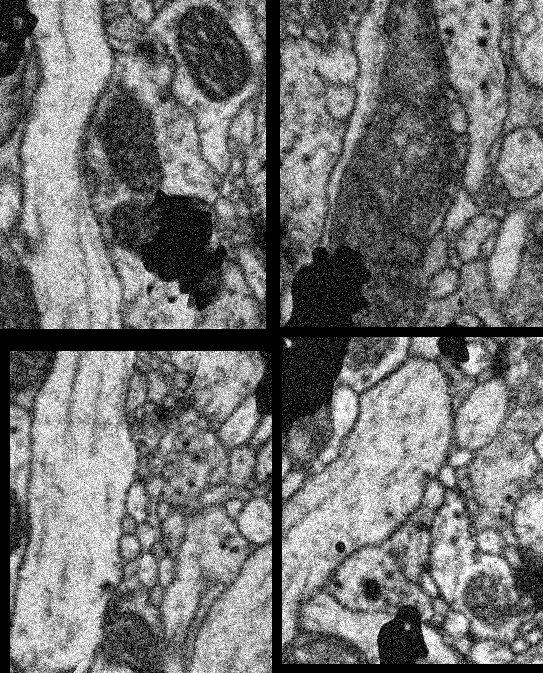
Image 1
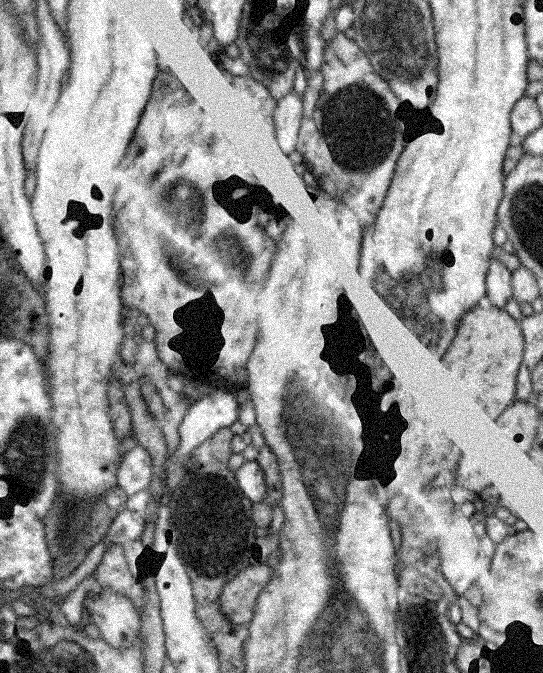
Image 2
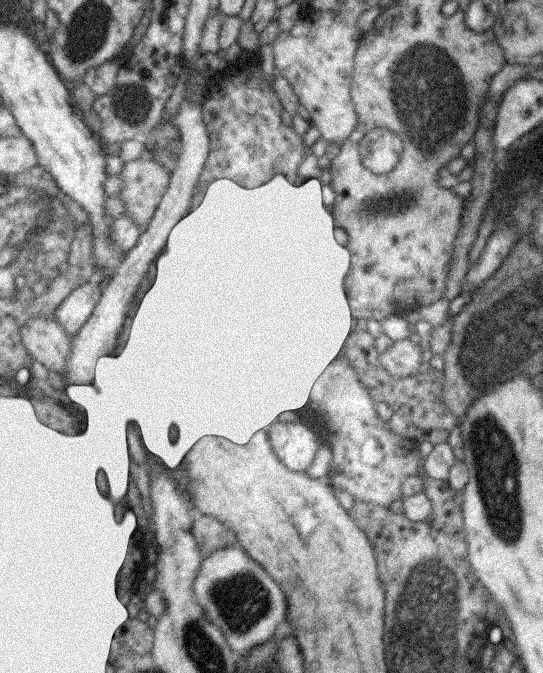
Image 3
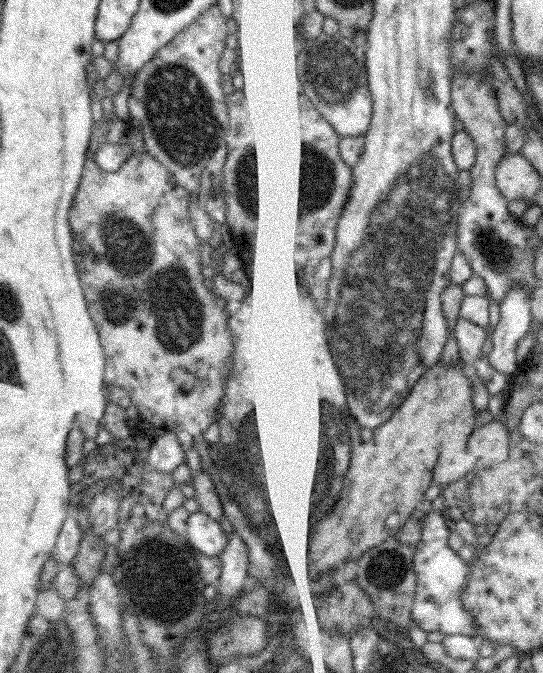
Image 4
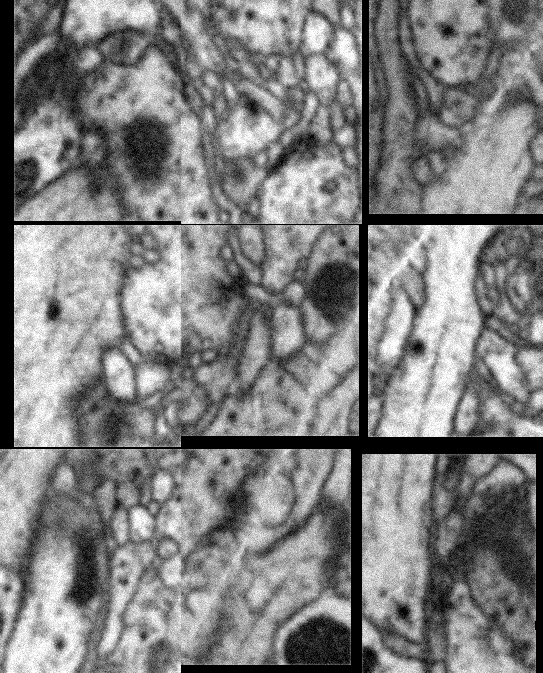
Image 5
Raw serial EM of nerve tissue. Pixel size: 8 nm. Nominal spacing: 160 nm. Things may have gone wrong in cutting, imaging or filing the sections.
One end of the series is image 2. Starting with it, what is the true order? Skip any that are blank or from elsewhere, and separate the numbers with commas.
2, 4, 1, 3, 5

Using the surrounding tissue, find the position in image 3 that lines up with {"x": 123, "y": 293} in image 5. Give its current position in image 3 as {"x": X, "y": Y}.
{"x": 456, "y": 232}

